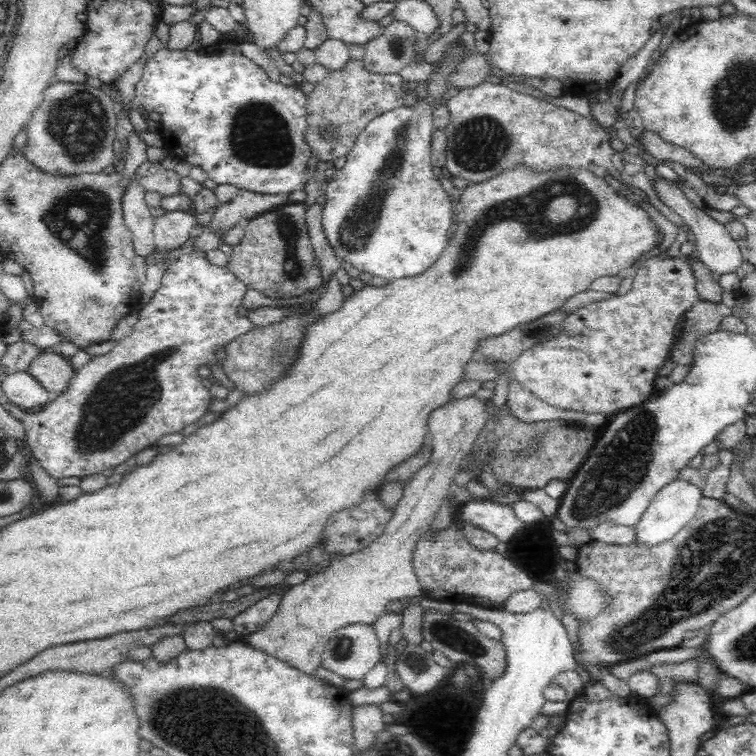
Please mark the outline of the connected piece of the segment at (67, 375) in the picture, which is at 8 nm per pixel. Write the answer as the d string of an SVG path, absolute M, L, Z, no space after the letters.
M57 349L48 350L43 356L36 358L27 370L48 389L49 402L68 392L70 382L77 372L72 361Z

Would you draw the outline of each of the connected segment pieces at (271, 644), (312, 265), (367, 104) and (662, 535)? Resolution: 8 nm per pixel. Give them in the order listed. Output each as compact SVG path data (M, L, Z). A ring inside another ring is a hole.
M474 396L461 399L452 398L442 406L431 410L427 421L429 438L434 445L433 457L430 458L428 464L420 467L416 474L404 482L404 495L397 502L394 518L386 526L384 534L364 550L341 558L334 558L328 568L308 575L306 580L300 584L289 585L289 589L272 616L264 622L259 631L246 635L245 642L257 648L266 649L268 653L288 661L290 665L298 667L306 673L314 673L315 666L321 662L321 652L324 645L339 628L346 628L351 624L370 626L386 612L393 601L424 595L410 564L410 549L418 533L432 523L442 499L449 494L451 482L459 472L458 465L470 450L476 435L482 428L485 421L485 410L481 401Z
M287 202L285 205L280 205L244 222L244 236L240 238L238 245L233 246L233 254L229 257L227 264L230 272L236 274L248 289L260 290L272 298L282 298L286 295L299 296L309 290L314 290L319 284L318 266L307 232L306 211L304 202Z
M351 59L342 70L327 72L326 78L306 95L308 121L305 141L310 156L322 162L344 156L358 136L357 132L362 130L370 119L403 104L402 86L406 86L406 81L399 73L384 76L370 74L364 70L360 60Z
M679 477L669 480L668 484L664 484L664 487L654 494L648 506L642 511L636 524L636 539L655 543L675 535L695 514L702 497L701 486L696 486L694 482Z

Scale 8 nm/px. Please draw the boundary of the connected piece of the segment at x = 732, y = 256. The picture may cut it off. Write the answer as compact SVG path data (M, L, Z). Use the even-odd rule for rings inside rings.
M658 177L656 185L653 187L664 203L670 207L670 209L676 211L678 215L680 215L680 219L687 222L692 228L694 236L696 237L695 244L701 255L700 259L708 266L710 271L723 275L735 272L741 267L740 265L745 261L742 250L735 242L735 239L728 233L728 229L726 229L726 226L722 224L722 222L710 218L710 216L705 214L704 210L700 210L692 205L681 192L677 192L677 190L671 186L671 181L666 181Z

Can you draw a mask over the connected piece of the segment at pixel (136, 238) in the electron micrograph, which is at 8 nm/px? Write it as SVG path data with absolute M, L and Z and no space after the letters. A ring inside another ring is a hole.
M132 182L124 196L124 221L131 233L136 251L142 256L149 256L154 250L153 227L155 218L150 214L144 201L144 190Z

